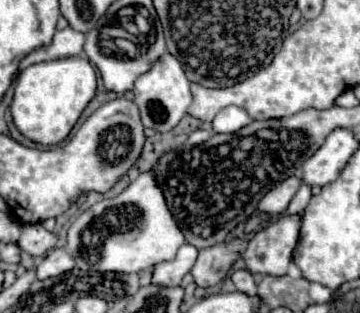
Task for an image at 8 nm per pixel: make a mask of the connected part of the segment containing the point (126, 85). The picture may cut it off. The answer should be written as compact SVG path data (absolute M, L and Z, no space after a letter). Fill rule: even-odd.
M91 29L85 35L85 53L99 69L101 79L109 91L125 93L133 89L139 75L147 73L151 65L165 53L163 35L147 35L147 47L137 47L135 55L129 53L105 53L99 45L99 29Z

